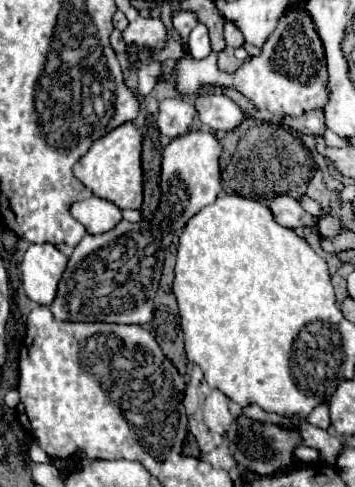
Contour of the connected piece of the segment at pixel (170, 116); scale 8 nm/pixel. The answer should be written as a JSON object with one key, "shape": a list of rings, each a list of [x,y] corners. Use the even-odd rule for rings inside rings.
{"shape":[[[165,98],[159,102],[157,126],[163,136],[177,138],[185,134],[195,118],[195,108],[183,98]]]}

